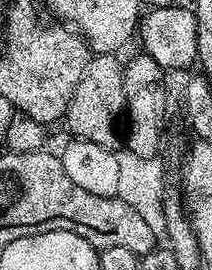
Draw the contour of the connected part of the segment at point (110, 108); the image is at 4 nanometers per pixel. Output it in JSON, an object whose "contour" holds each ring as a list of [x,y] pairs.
{"contour":[[[95,54],[90,57],[81,74],[81,82],[77,82],[77,90],[73,90],[73,98],[67,107],[65,125],[70,135],[77,140],[97,142],[97,146],[118,149],[121,144],[121,125],[125,120],[125,78],[123,77],[122,59],[115,54]]]}

